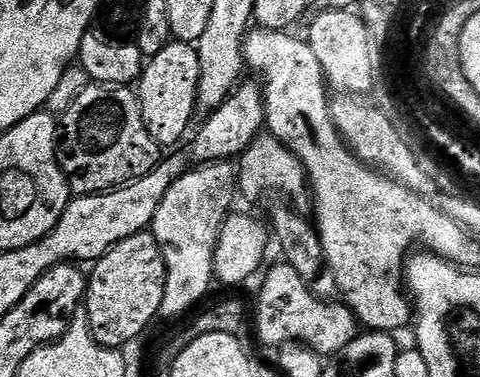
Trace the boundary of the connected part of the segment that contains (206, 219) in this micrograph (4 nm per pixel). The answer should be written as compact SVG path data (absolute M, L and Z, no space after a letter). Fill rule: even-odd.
M209 162L207 166L198 166L174 180L170 192L162 196L150 232L158 240L158 248L162 248L166 260L166 292L160 305L163 317L176 318L187 310L195 311L214 285L215 250L223 224L233 213L235 198L238 198L238 174L232 162Z

